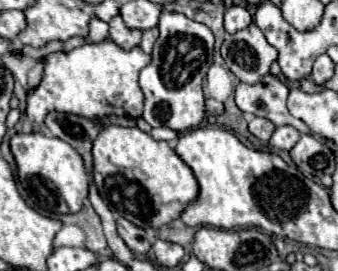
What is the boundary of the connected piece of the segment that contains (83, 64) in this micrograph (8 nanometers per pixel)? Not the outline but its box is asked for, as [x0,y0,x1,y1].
[28,39,150,127]

